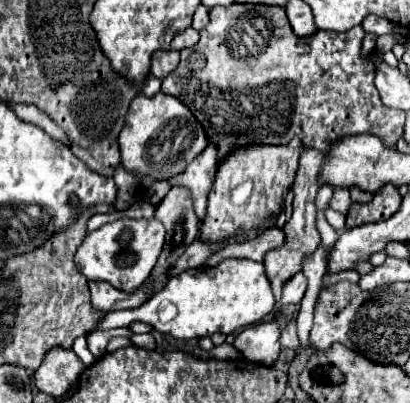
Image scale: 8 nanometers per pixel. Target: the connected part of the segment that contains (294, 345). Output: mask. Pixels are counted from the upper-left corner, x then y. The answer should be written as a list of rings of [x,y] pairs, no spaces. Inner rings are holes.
[[[291,321],[291,323],[285,325],[285,329],[281,333],[281,345],[289,347],[293,351],[299,349],[299,339],[297,339],[297,333],[295,333],[295,321]]]

